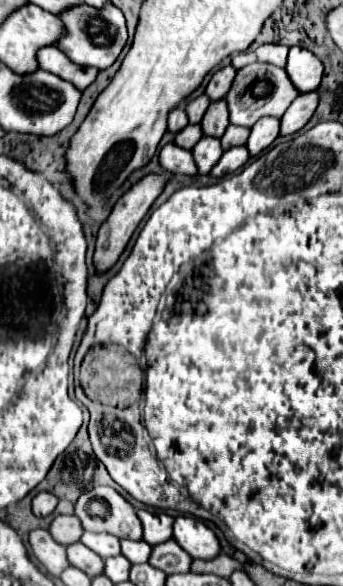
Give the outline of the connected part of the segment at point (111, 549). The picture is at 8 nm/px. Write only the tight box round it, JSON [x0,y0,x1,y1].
[80,533,120,559]

